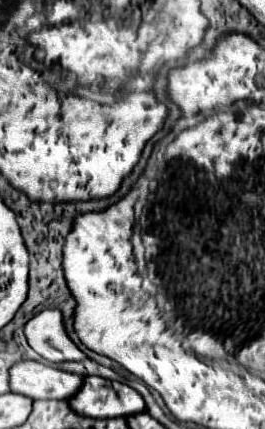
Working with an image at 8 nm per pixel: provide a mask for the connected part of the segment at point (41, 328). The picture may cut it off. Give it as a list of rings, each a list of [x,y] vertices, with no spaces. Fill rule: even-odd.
[[[45,309],[37,313],[27,325],[25,335],[29,345],[51,363],[65,361],[83,361],[87,355],[75,345],[69,337],[63,321],[63,313],[59,309]]]

